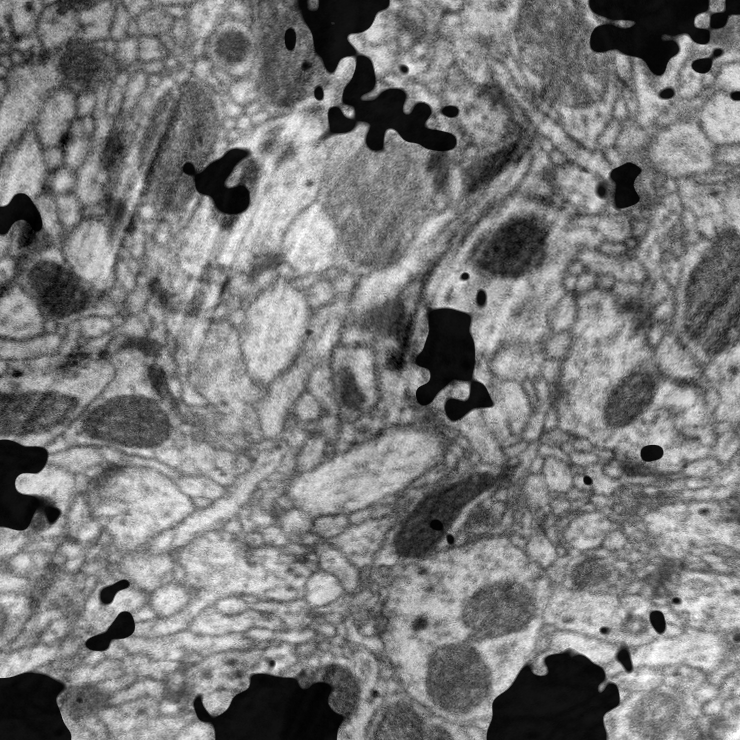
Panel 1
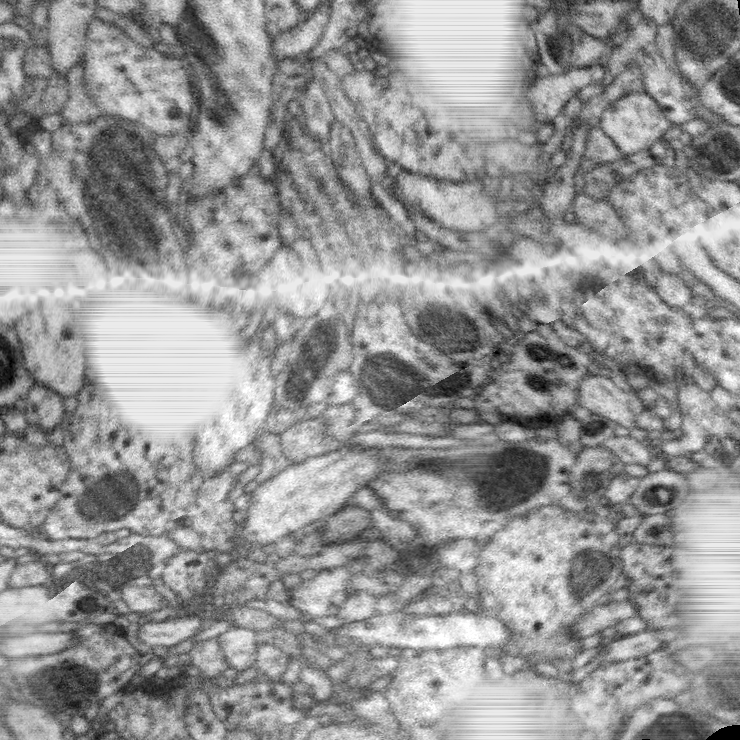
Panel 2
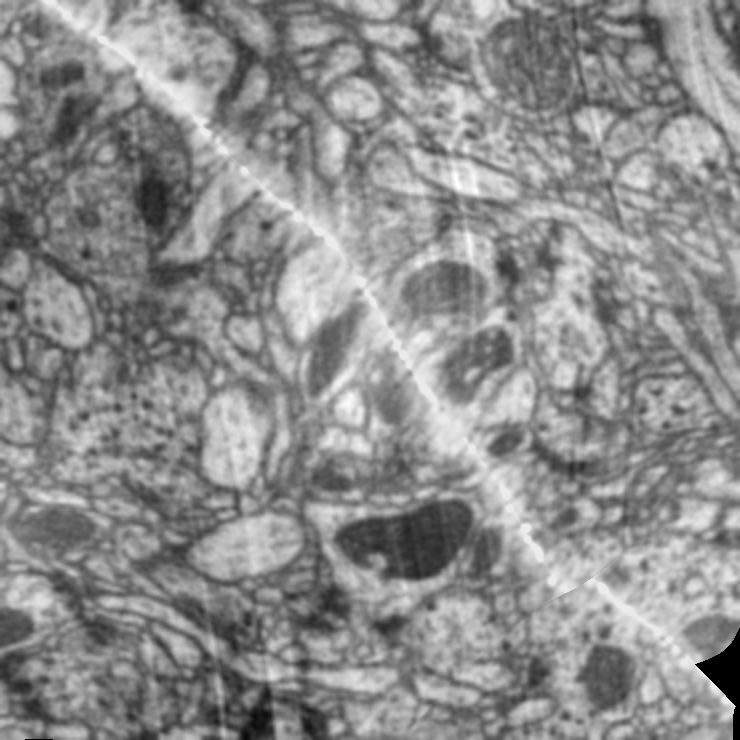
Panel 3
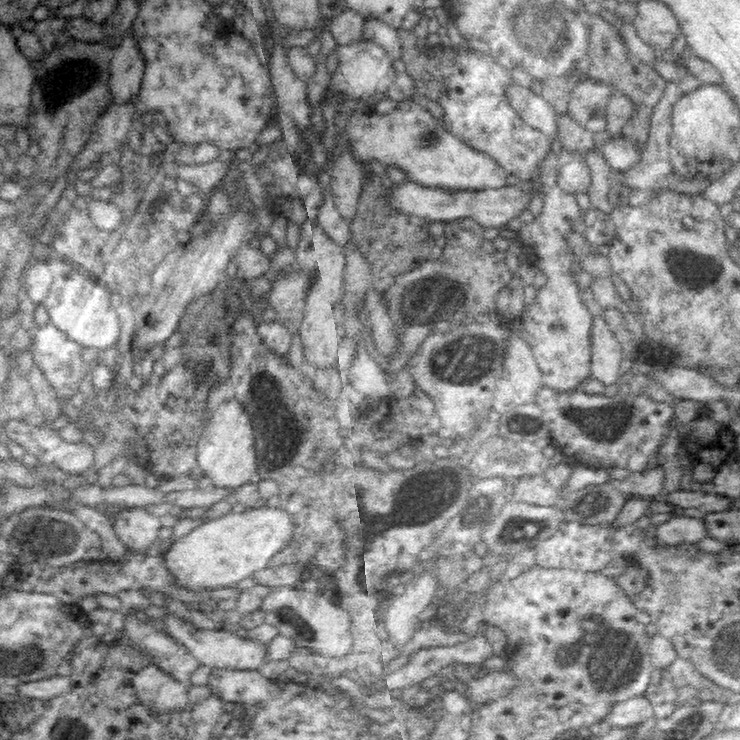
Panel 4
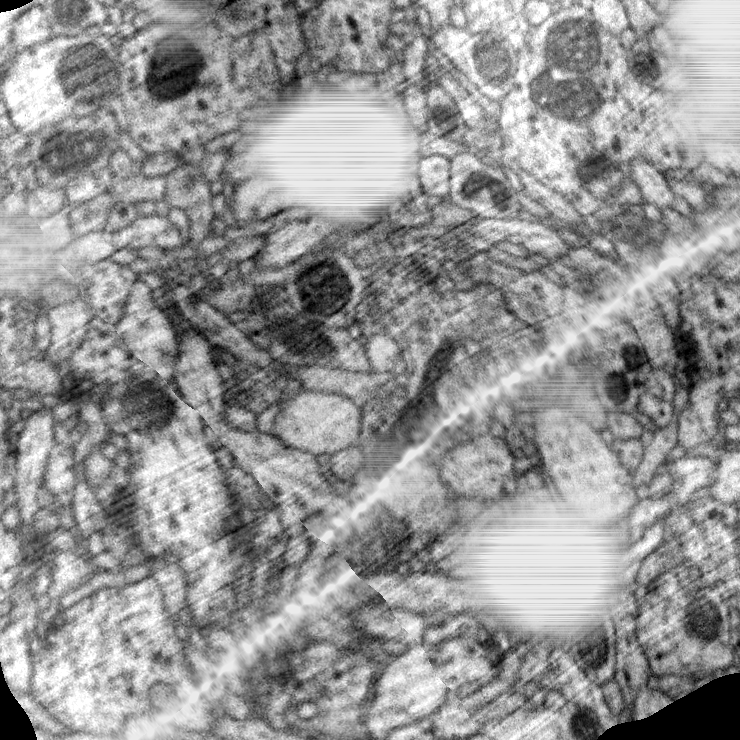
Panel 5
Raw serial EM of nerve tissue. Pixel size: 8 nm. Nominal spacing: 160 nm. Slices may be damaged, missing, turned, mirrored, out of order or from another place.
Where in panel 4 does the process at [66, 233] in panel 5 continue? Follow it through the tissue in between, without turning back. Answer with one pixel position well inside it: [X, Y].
[586, 101]

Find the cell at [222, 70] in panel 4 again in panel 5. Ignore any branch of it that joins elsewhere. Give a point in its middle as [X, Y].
[99, 657]

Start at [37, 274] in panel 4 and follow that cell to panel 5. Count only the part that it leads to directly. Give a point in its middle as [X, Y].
[411, 739]

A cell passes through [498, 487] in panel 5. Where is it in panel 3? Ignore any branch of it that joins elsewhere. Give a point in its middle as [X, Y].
[235, 428]

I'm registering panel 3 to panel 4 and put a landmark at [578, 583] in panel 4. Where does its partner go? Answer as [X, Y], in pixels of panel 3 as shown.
[584, 608]

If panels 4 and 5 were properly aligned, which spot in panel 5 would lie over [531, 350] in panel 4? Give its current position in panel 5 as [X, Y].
[297, 210]

